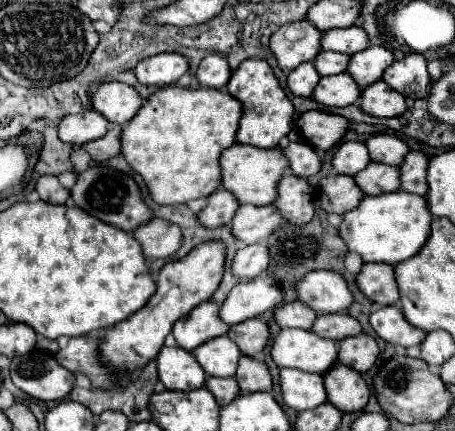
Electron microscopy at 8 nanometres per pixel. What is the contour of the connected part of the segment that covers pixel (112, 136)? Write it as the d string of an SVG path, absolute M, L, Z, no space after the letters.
M113 126L107 132L107 136L89 142L83 148L91 154L95 162L105 162L113 156L119 156L121 154L121 126Z

